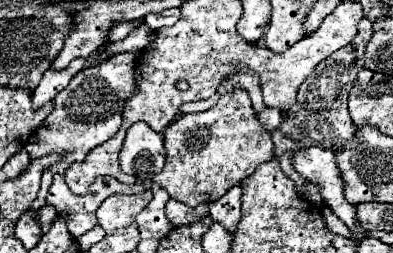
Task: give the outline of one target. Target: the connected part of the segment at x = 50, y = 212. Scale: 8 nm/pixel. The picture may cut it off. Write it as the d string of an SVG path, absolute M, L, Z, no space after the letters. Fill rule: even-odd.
M44 204L40 210L36 210L36 222L38 222L42 234L50 230L54 218L56 218L56 212L54 212L54 208L50 204Z

